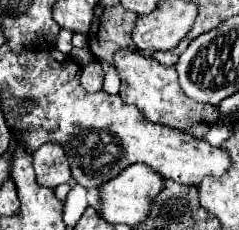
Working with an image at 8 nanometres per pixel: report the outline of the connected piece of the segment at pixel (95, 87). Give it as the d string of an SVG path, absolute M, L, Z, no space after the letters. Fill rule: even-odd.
M92 61L88 65L82 67L82 75L80 75L80 85L90 91L90 93L96 93L96 91L102 91L102 83L104 83L104 71L102 67L98 65L98 61Z

